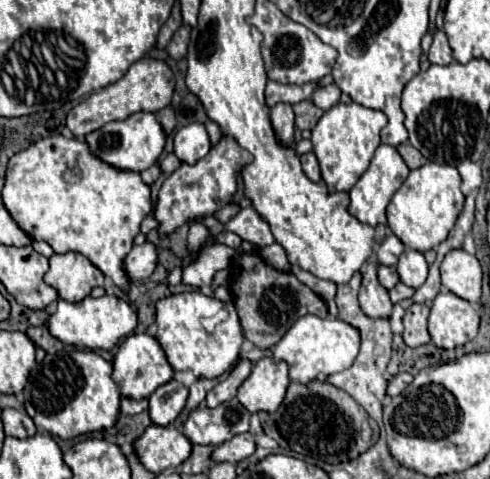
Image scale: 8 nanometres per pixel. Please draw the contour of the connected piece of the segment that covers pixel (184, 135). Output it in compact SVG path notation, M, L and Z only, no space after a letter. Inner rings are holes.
M193 122L189 126L183 126L177 130L175 134L175 154L181 162L187 162L187 164L193 164L197 162L199 158L203 158L209 148L211 148L211 142L209 142L209 136L207 136L207 130L203 124L199 122Z

